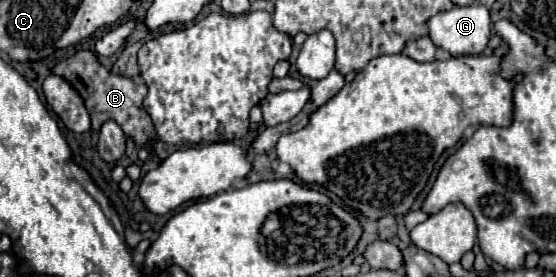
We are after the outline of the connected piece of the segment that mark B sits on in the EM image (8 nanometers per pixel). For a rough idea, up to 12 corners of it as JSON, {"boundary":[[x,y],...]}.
{"boundary":[[89,50],[51,72],[81,94],[95,132],[119,122],[137,144],[155,138],[147,86],[113,74]]}

